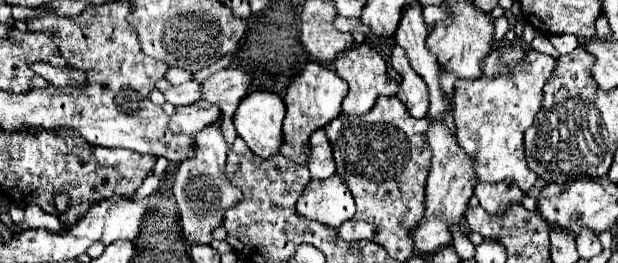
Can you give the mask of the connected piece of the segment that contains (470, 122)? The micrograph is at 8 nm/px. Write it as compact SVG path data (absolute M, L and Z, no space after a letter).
M509 45L509 47L499 47L495 51L491 51L491 55L483 61L481 65L481 77L473 83L461 83L461 79L455 83L455 97L453 97L453 117L455 117L455 125L457 125L457 141L459 145L471 155L475 157L477 165L477 177L483 183L499 183L505 177L513 177L513 181L519 185L521 191L529 191L535 181L537 175L531 173L531 169L527 167L525 161L525 149L523 149L523 131L533 123L535 113L541 107L543 101L543 85L547 81L547 77L551 77L555 67L555 59L543 53L537 53L533 49L523 49L521 45Z

